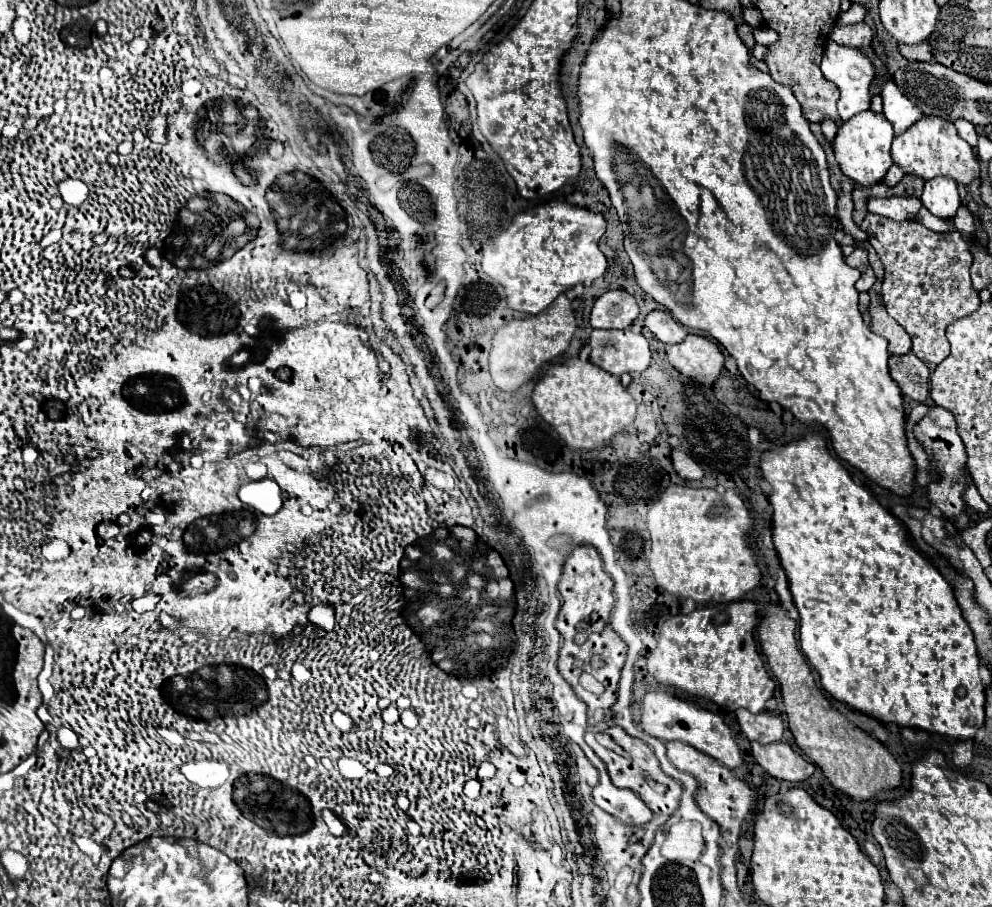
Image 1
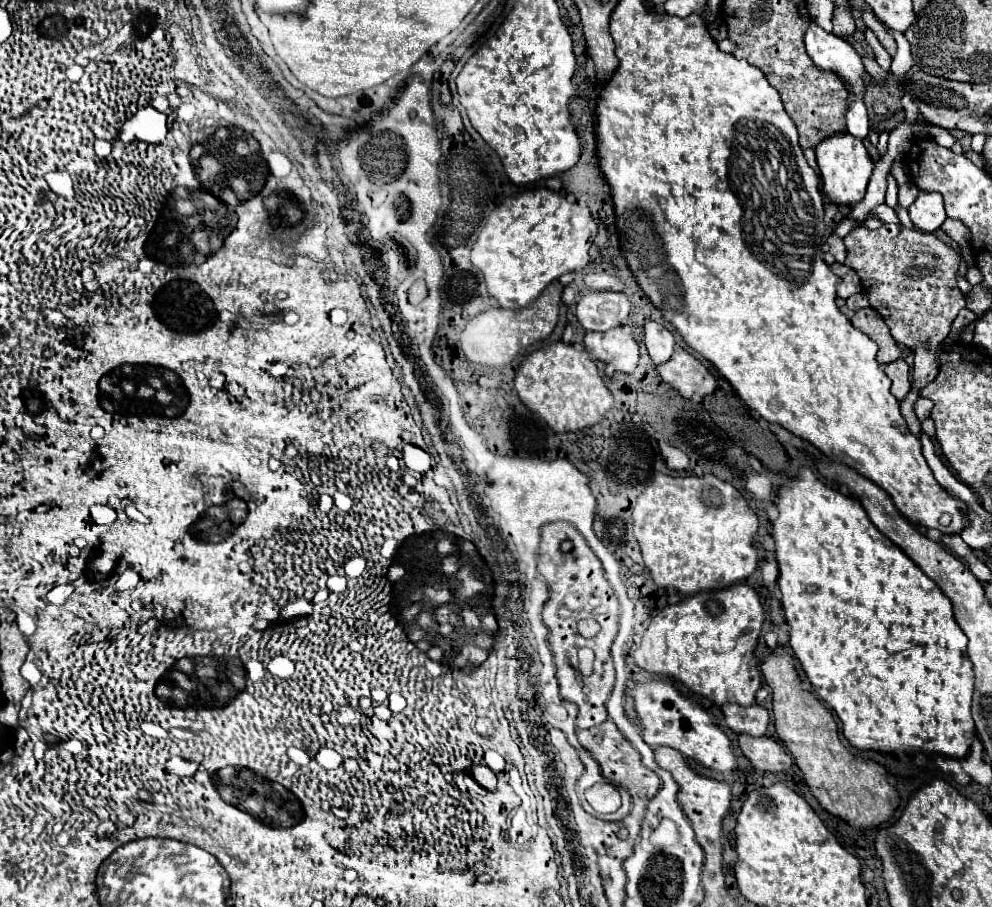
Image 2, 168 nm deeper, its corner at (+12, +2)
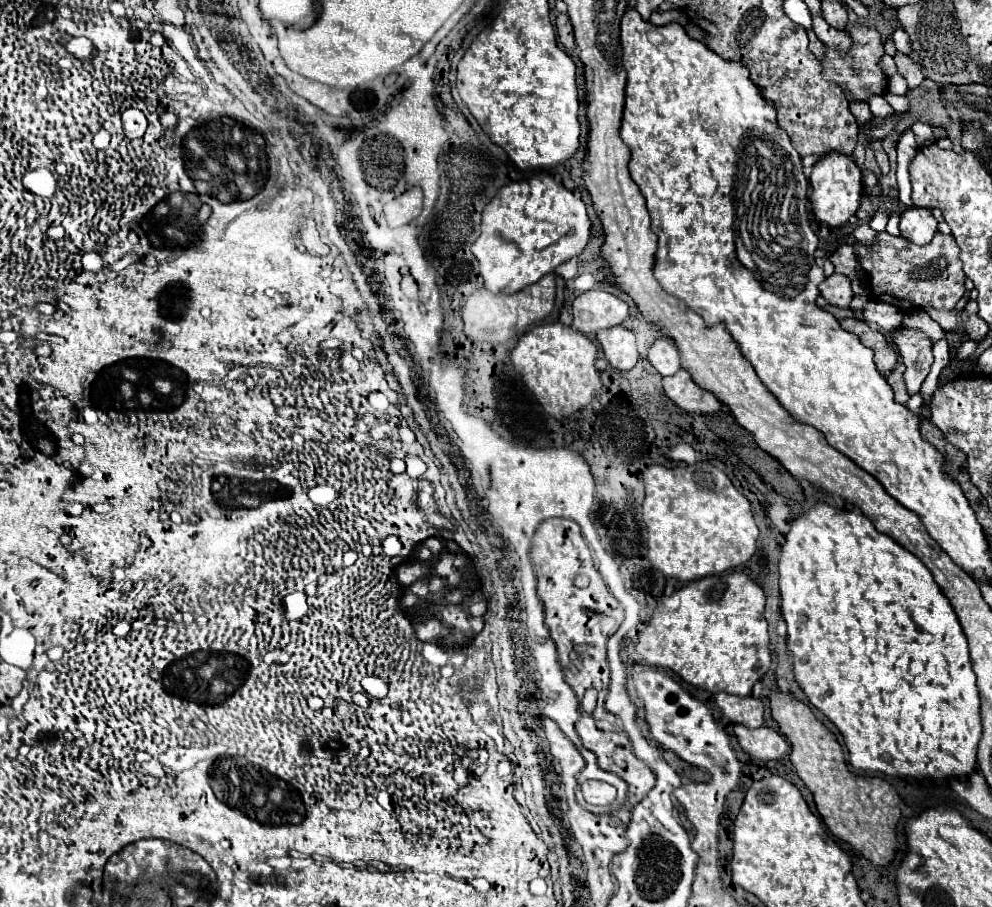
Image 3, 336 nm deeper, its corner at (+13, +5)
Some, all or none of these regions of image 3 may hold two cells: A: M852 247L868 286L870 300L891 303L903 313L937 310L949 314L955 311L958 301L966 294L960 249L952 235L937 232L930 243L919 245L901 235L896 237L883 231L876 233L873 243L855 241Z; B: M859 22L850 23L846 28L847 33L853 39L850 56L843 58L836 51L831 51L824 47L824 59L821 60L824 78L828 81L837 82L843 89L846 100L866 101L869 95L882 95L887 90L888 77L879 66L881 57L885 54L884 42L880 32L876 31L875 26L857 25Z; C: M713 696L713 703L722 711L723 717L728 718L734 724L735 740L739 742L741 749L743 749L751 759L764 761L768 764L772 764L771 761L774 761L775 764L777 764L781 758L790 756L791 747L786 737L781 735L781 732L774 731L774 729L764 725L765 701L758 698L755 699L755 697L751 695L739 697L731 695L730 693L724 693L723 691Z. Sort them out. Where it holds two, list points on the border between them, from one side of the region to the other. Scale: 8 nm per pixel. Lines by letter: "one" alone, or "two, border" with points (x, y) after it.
A: one
B: one
C: two, border (734, 724), (744, 724), (749, 728), (763, 725)

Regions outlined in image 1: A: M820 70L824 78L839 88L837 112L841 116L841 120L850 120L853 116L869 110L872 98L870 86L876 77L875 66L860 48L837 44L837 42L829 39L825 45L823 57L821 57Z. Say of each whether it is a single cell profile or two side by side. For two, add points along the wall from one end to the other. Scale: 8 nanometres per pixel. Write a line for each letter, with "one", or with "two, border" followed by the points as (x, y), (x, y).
A: one

